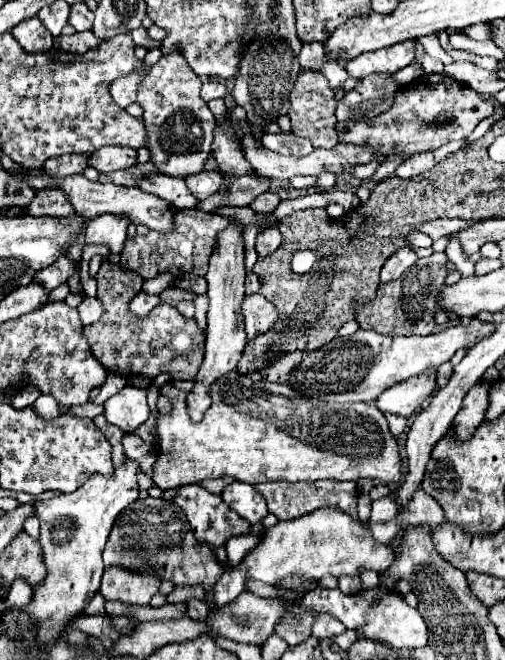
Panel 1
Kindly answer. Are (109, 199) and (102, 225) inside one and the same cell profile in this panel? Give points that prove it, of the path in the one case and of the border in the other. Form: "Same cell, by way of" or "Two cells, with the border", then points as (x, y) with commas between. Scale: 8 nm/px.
Two cells, with the border (90, 221), (93, 218), (96, 218), (97, 216), (115, 215), (120, 216), (124, 219), (129, 219), (130, 223)

